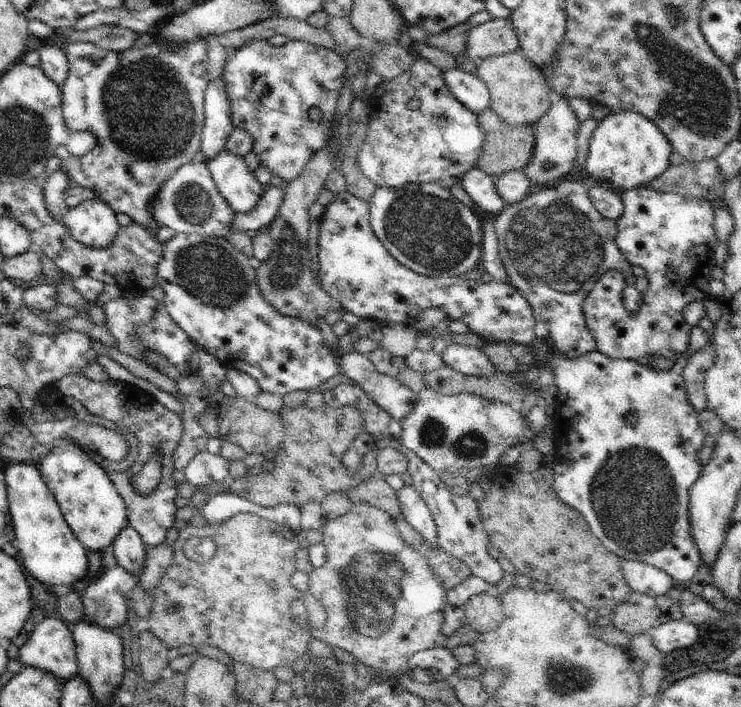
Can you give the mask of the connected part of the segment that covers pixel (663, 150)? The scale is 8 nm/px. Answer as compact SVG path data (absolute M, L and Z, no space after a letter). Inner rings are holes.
M634 111L611 112L598 122L592 133L584 167L598 183L623 192L658 178L670 166L673 151L668 138L646 116Z

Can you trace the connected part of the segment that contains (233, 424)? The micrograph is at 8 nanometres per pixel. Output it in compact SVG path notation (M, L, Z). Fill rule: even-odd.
M226 395L218 405L220 409L220 430L219 437L224 442L252 442L252 452L277 451L278 446L285 437L285 428L279 413L264 410L261 406L249 399L242 397L231 398Z

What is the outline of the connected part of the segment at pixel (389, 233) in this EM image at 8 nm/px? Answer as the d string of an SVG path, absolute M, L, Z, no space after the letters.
M420 183L420 184L407 184L402 188L390 188L390 187L377 187L374 196L370 198L369 202L369 213L370 213L370 226L374 234L379 238L380 242L384 245L384 248L388 250L390 254L400 264L406 266L414 272L435 277L463 277L468 270L472 270L475 267L479 267L482 256L482 238L484 238L484 232L482 232L482 224L477 215L477 211L474 208L470 208L464 203L460 202L458 198L454 197L454 194L449 189L443 186L438 186L436 183Z

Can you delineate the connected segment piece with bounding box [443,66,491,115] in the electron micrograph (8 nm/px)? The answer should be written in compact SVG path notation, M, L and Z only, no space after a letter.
M459 67L443 72L444 84L468 110L480 114L490 109L490 91L478 76L462 71Z

